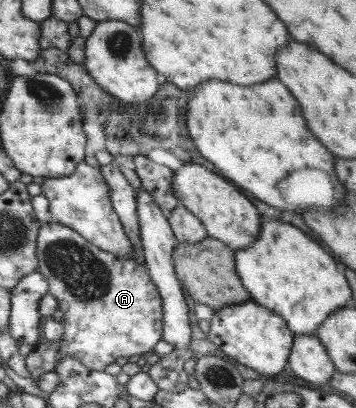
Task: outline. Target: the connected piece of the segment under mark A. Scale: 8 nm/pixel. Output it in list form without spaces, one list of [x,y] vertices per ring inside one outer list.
[[[56,221],[41,224],[36,244],[37,271],[48,283],[47,294],[52,295],[58,309],[64,313],[61,323],[64,325],[64,336],[57,357],[74,357],[89,370],[104,371],[118,357],[146,354],[154,345],[163,339],[162,317],[163,299],[160,299],[158,287],[144,266],[134,262],[132,258],[117,257],[92,245],[83,235]]]

